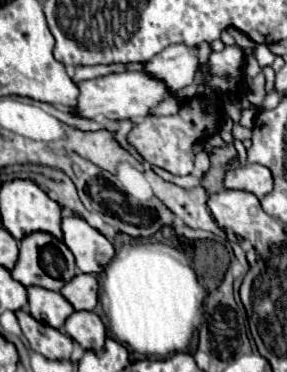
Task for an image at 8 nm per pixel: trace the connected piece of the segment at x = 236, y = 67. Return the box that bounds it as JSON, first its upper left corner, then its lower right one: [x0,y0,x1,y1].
[209,47,243,83]

